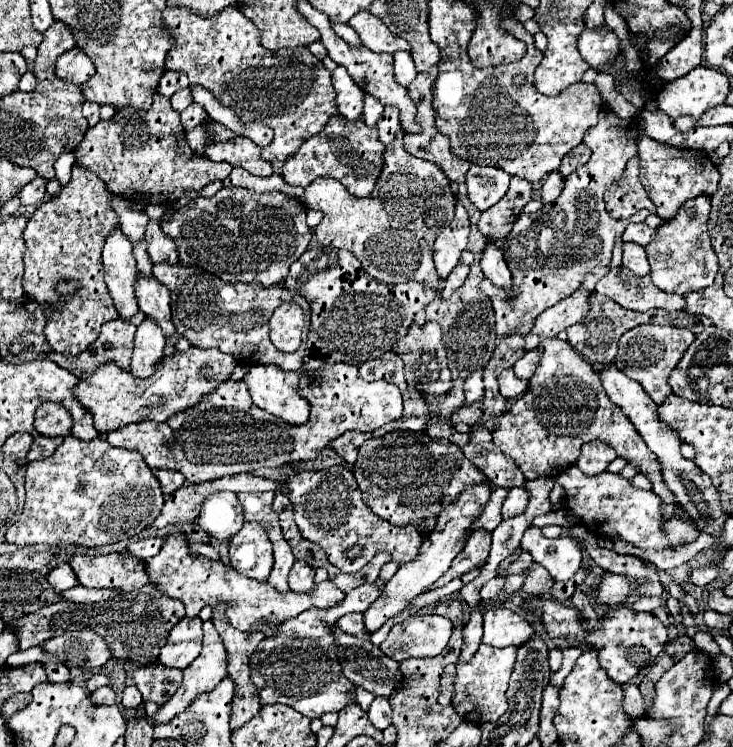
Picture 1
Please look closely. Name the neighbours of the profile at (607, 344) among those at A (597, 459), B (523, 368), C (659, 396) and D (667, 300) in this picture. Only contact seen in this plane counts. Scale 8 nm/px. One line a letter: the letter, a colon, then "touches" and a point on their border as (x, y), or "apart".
A: apart
B: apart
C: touches (640, 325)
D: touches (636, 310)

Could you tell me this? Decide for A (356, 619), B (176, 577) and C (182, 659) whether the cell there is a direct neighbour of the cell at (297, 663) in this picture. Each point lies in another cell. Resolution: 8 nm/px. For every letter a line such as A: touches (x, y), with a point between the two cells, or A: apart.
A: touches (347, 614)
B: touches (312, 608)
C: apart

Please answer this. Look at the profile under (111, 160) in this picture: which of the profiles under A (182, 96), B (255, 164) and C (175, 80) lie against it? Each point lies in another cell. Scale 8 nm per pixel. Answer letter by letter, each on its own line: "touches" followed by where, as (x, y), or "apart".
A: touches (172, 106)
B: touches (217, 160)
C: touches (163, 94)

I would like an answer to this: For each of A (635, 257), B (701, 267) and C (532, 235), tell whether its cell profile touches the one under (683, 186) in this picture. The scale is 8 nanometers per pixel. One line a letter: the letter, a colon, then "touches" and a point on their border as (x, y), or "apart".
A: apart
B: touches (686, 202)
C: touches (636, 145)

